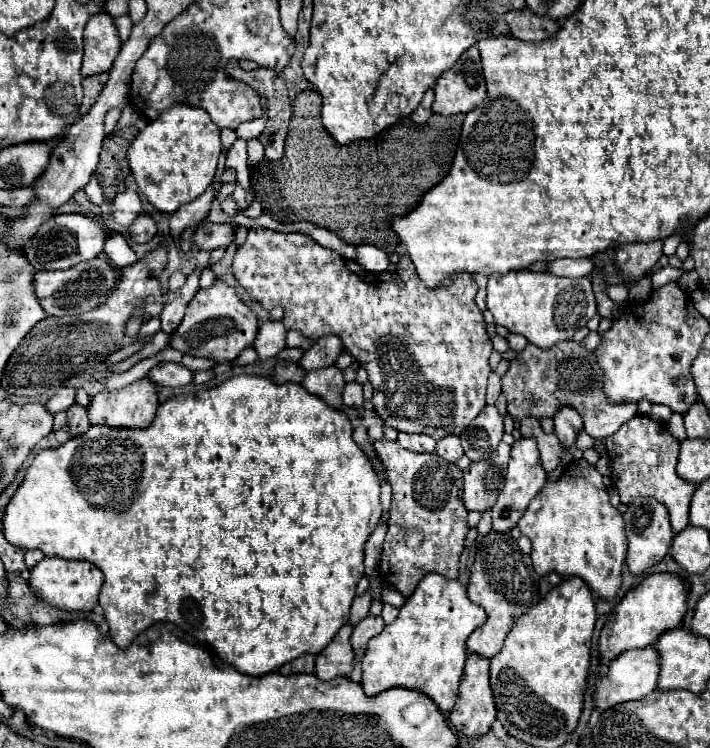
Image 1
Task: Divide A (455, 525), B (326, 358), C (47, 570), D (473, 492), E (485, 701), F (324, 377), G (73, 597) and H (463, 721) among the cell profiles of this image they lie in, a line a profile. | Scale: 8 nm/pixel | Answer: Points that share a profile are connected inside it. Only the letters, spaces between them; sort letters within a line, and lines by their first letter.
A
B
C G
D
E H
F

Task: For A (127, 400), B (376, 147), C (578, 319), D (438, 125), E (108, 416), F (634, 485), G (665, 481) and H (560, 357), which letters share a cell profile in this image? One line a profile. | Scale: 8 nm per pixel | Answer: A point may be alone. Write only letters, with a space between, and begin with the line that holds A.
A E
B D
C
F G
H

